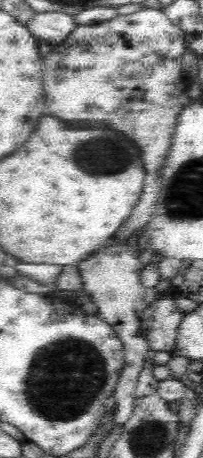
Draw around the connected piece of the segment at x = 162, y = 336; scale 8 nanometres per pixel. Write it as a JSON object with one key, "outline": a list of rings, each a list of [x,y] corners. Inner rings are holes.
{"outline":[[[162,294],[147,305],[142,313],[142,335],[148,341],[148,348],[153,351],[174,349],[180,322],[185,312],[176,307],[175,297]]]}

